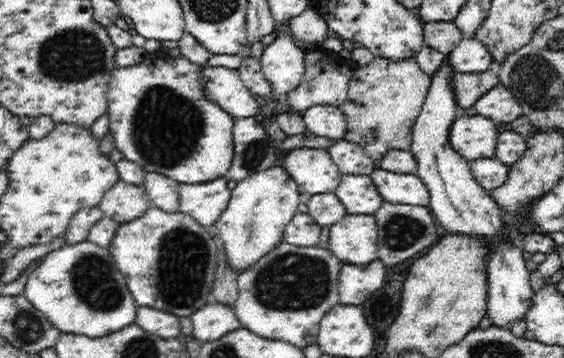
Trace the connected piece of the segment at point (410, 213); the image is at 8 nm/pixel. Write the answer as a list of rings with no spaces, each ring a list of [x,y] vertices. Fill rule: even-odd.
[[[383,204],[374,212],[378,226],[378,260],[388,267],[413,259],[417,254],[429,250],[439,242],[437,226],[429,206],[410,204]]]

